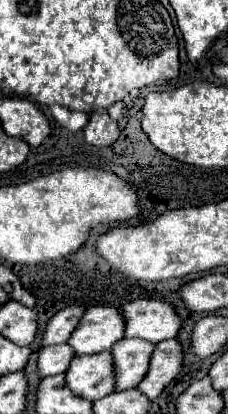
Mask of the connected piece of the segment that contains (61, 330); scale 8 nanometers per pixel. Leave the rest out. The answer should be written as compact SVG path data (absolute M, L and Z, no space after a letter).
M79 305L65 307L59 313L55 313L53 319L49 319L49 323L47 323L43 345L67 343L69 335L77 329L77 323L81 321L83 313L85 313L85 307L79 307Z

